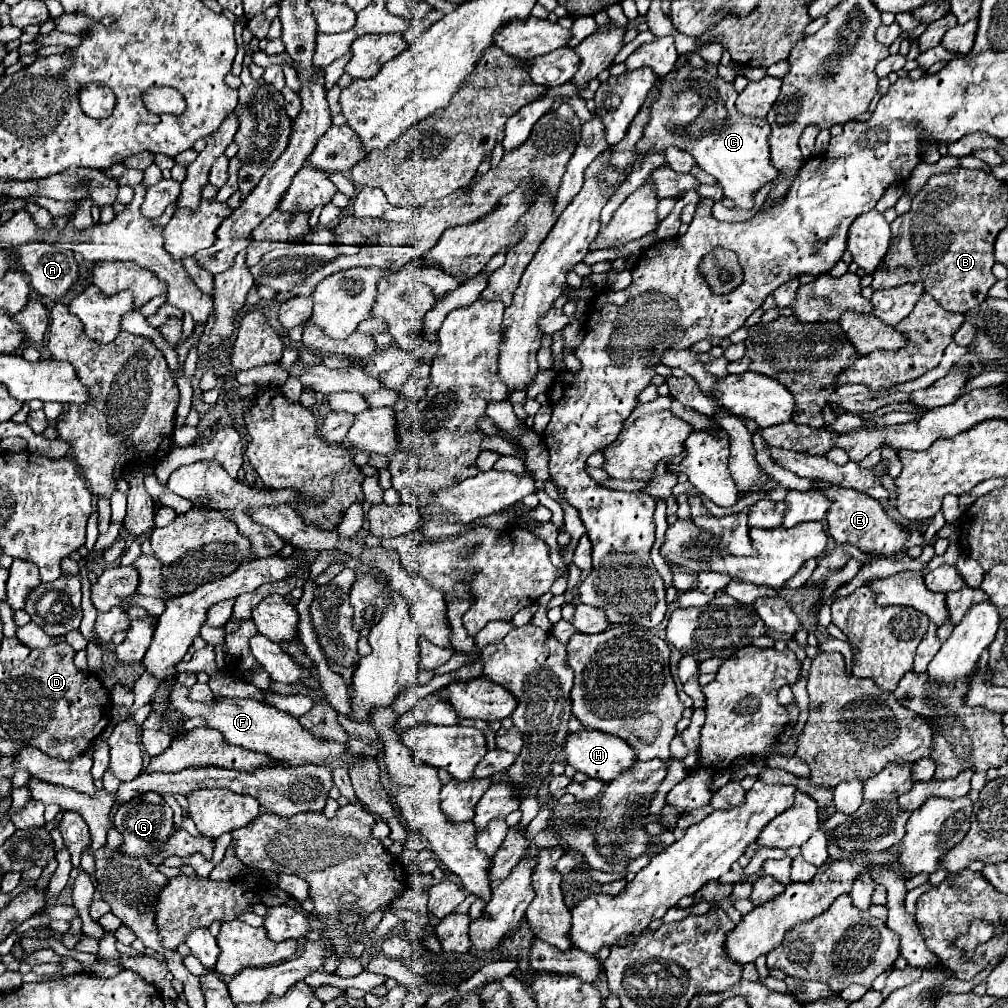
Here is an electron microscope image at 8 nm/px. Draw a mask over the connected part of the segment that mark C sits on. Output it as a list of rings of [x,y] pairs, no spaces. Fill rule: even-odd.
[[[689,63],[685,71],[669,71],[665,77],[661,77],[661,99],[653,103],[653,115],[649,115],[645,139],[637,143],[641,159],[637,159],[637,163],[625,171],[625,177],[635,169],[641,169],[649,155],[665,155],[669,147],[679,147],[689,151],[697,165],[719,181],[723,193],[733,199],[735,207],[751,209],[751,195],[763,183],[773,181],[777,177],[777,169],[769,159],[769,123],[765,119],[753,121],[751,117],[739,115],[735,109],[737,97],[739,93],[735,91],[733,83],[727,83],[721,75],[707,73],[707,69]],[[719,107],[725,109],[725,117],[719,117]]]

